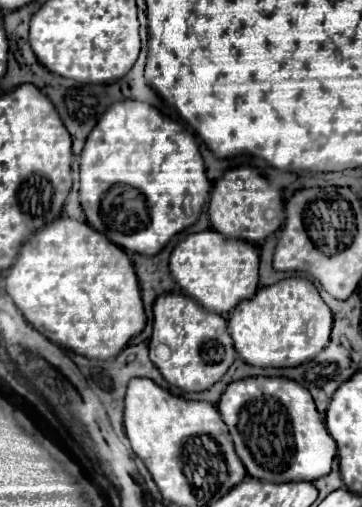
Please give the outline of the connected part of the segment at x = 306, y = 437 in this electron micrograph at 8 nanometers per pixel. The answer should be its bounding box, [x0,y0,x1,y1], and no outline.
[218,376,336,482]

